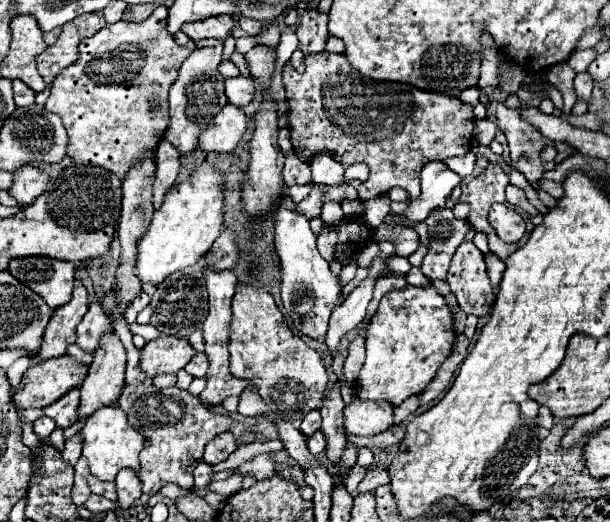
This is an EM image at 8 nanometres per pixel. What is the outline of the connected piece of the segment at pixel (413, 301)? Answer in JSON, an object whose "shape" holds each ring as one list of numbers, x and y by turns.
{"shape":[[432,284,426,288,406,286,404,290,388,292,380,300,378,312,366,330,366,360,356,378,358,398,386,400,400,406,406,398,422,394,442,362,450,356,454,338,452,312]]}

